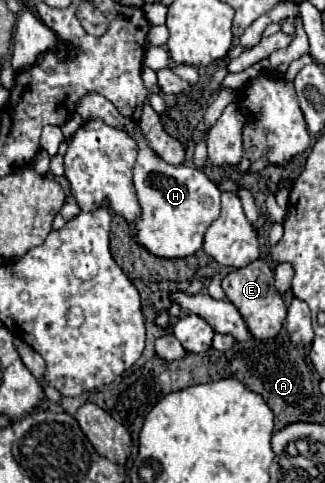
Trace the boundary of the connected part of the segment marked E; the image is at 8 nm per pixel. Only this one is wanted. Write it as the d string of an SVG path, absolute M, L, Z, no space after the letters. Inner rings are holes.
M256 259L254 263L246 265L242 269L230 271L222 279L222 289L228 297L228 301L234 303L234 307L240 311L240 315L244 317L250 333L256 339L274 339L280 333L282 323L286 319L286 303L274 291L274 273L262 259Z

